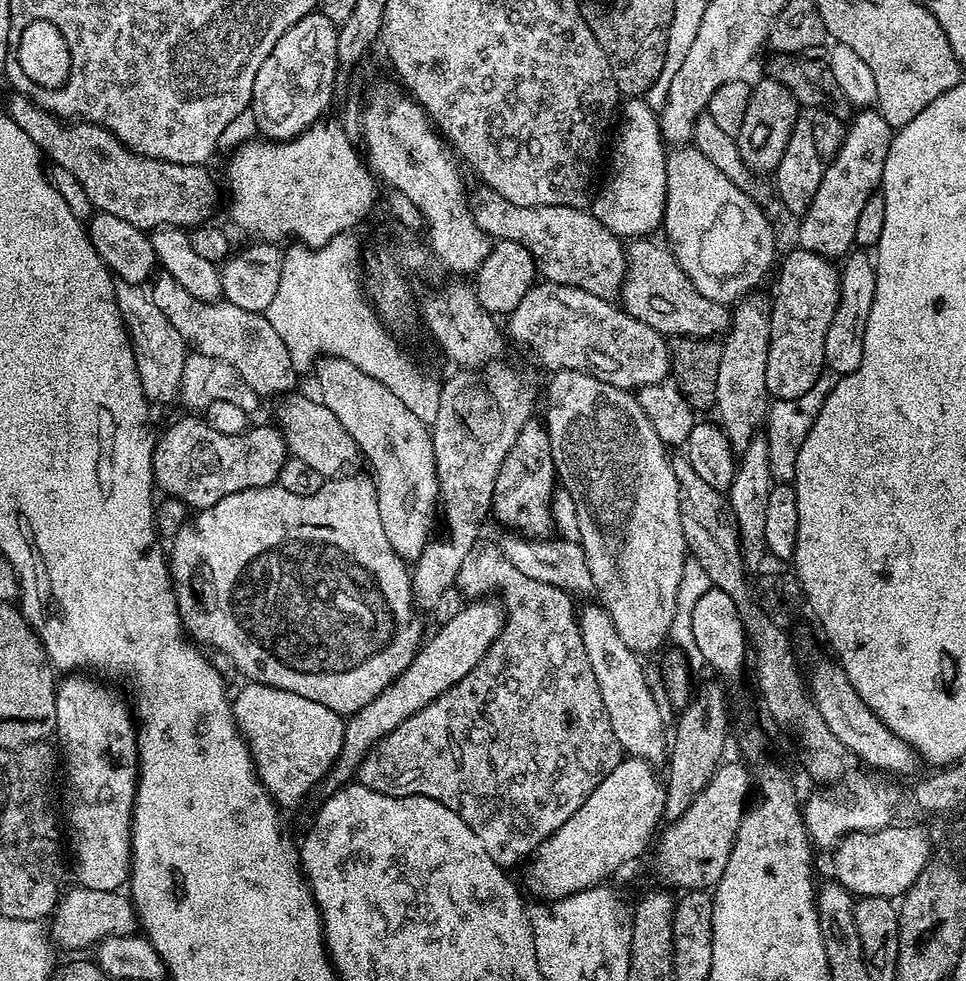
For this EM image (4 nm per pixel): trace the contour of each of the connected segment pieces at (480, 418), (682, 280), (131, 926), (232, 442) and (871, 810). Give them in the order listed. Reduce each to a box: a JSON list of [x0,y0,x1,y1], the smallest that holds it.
[[410,364,533,610],[619,238,730,338],[50,886,137,948],[152,414,290,510],[803,770,904,849]]

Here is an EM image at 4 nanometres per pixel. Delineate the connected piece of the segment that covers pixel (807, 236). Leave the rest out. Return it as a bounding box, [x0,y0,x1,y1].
[799,111,894,258]

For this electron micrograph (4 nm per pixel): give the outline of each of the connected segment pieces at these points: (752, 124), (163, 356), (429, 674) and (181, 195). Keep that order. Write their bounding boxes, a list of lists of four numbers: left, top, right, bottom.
[[734,78,800,174],[114,280,190,405],[326,598,503,789],[6,94,216,230]]

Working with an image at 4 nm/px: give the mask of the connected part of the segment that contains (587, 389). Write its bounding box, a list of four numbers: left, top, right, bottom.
[542,369,686,654]

